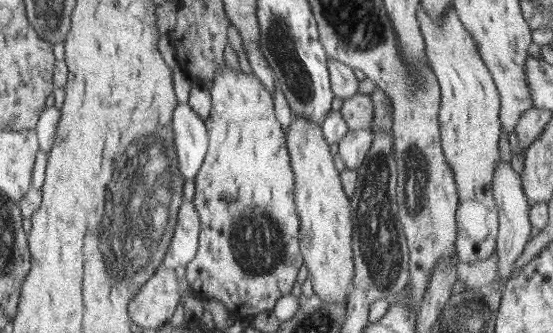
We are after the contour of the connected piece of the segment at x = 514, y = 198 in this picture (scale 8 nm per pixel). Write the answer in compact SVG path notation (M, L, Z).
M499 159L493 175L493 196L498 208L498 236L496 241L496 251L499 255L499 270L496 279L507 279L513 271L513 263L517 261L519 255L523 253L527 241L536 233L530 224L528 217L529 202L525 196L522 179L509 163Z

